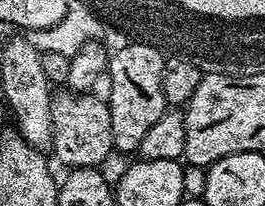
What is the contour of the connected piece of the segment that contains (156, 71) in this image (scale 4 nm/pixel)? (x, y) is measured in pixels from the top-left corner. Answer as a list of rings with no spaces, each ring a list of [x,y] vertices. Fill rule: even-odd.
[[[134,46],[123,50],[117,58],[109,58],[113,92],[106,104],[111,109],[113,147],[118,153],[120,150],[123,154],[134,155],[149,128],[153,128],[153,124],[157,124],[168,109],[165,92],[161,88],[163,70],[159,64],[160,56],[161,52],[155,54],[147,46]]]

